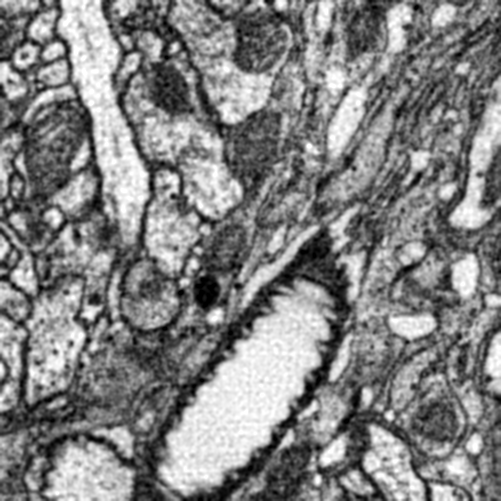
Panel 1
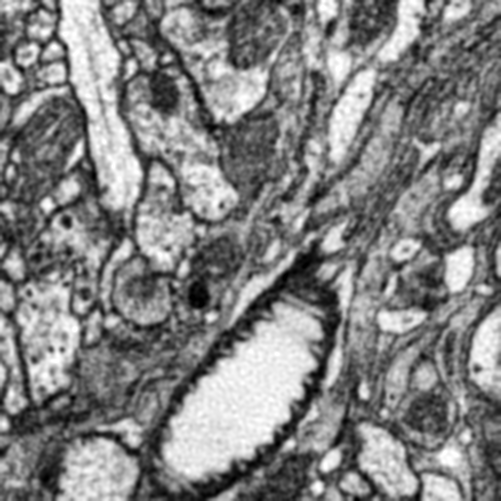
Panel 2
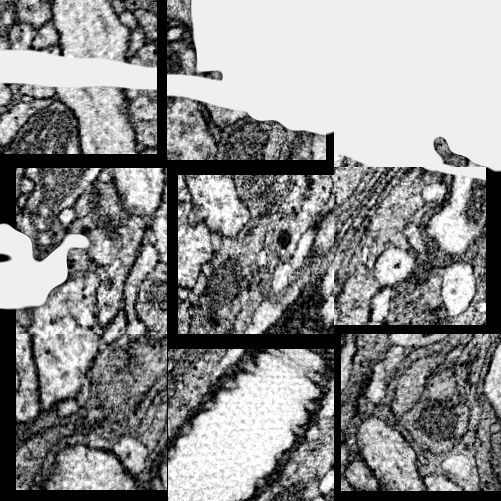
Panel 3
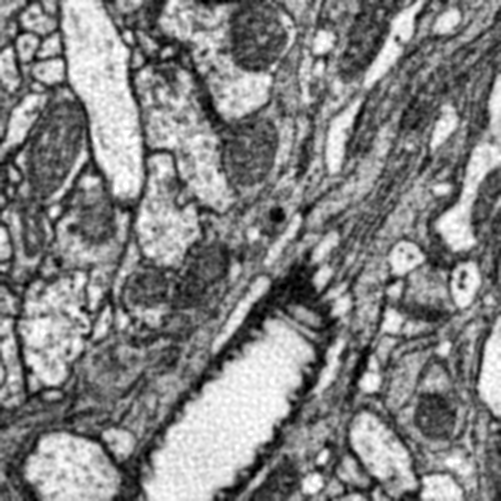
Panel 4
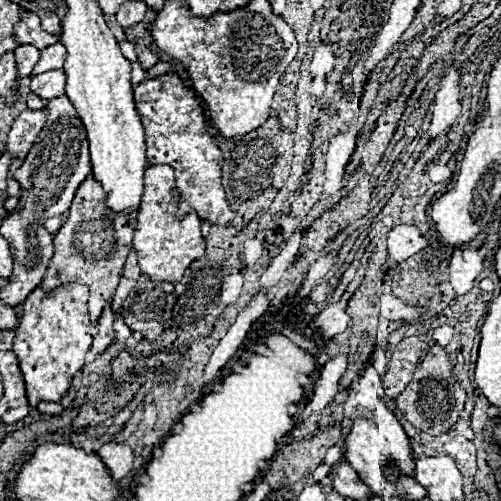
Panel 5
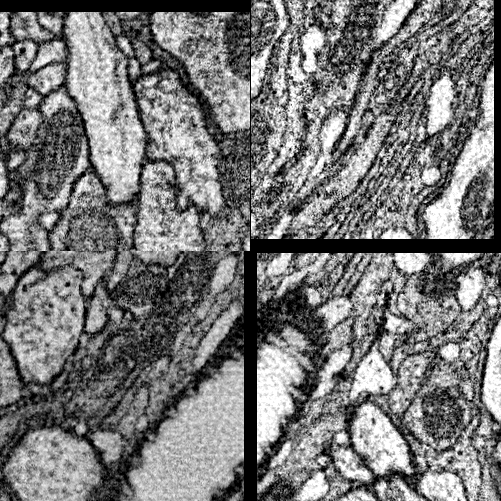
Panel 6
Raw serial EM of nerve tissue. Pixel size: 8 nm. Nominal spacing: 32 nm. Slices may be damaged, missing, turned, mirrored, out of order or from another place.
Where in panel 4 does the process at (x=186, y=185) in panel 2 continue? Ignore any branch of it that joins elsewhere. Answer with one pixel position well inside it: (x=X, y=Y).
(x=173, y=113)

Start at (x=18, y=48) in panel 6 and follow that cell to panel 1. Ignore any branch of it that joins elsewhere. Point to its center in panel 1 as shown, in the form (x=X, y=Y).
(x=25, y=56)

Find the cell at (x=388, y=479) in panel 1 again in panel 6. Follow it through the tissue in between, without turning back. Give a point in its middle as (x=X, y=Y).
(x=376, y=440)

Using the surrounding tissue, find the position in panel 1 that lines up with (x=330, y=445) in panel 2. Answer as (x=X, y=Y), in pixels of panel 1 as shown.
(x=330, y=439)

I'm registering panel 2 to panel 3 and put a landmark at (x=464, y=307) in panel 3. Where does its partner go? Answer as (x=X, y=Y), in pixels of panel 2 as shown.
(x=462, y=289)

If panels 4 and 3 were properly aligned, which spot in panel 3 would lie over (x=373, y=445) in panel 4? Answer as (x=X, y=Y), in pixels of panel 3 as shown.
(x=379, y=446)

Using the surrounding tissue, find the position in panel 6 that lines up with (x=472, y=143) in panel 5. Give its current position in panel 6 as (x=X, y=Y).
(x=465, y=146)

